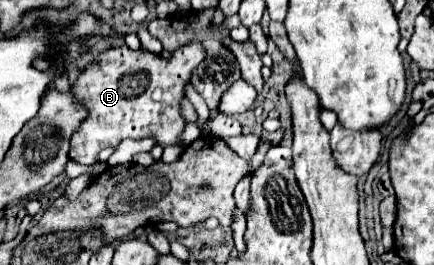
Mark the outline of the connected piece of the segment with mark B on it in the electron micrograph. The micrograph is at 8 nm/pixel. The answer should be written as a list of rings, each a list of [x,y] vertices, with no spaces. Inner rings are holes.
[[[199,40],[179,46],[171,52],[171,58],[149,50],[131,50],[125,44],[105,50],[83,70],[71,88],[75,100],[85,106],[87,118],[71,136],[69,158],[79,164],[93,164],[103,148],[115,148],[125,138],[153,138],[163,148],[185,148],[187,144],[181,140],[181,134],[187,120],[181,114],[181,102],[185,98],[185,84],[203,58],[205,48]]]

